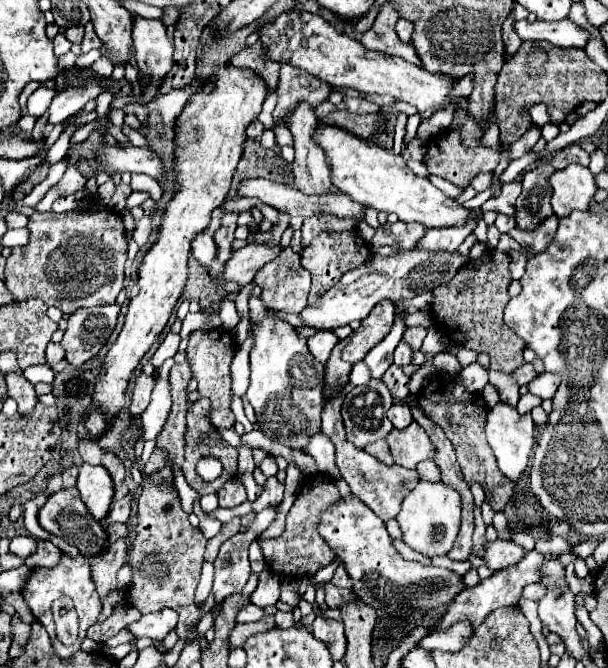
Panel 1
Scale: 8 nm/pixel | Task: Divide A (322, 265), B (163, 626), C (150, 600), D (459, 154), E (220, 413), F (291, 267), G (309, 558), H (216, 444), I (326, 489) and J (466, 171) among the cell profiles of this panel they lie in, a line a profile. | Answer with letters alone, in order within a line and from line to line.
A
B
C
D J
E
F
G I
H

